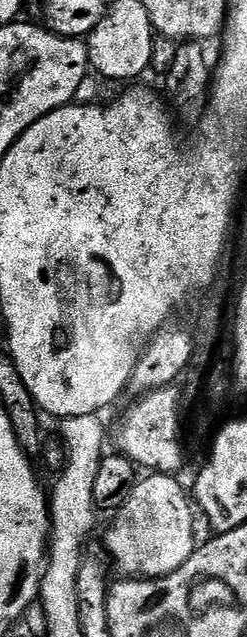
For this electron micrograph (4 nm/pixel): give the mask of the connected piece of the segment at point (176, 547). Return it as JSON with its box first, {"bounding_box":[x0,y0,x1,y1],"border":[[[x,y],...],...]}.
{"bounding_box":[103,475,198,578],"border":[[[146,475],[138,479],[130,496],[112,518],[113,525],[103,537],[103,543],[112,563],[125,578],[156,578],[169,576],[198,547],[192,536],[192,520],[195,513],[190,497],[181,489],[176,475]]]}

